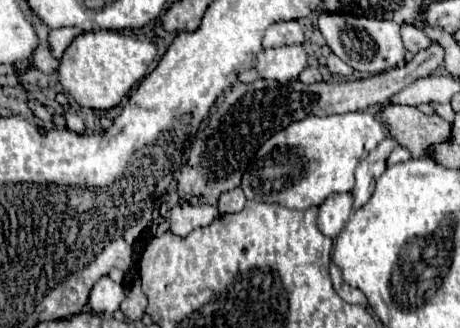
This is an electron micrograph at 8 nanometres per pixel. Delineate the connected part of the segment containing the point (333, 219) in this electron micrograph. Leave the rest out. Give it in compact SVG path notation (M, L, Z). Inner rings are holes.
M334 193L318 207L318 229L334 239L346 225L352 215L352 195L350 193Z

